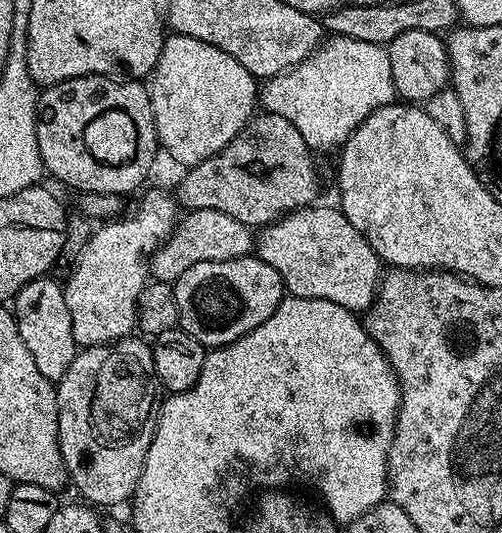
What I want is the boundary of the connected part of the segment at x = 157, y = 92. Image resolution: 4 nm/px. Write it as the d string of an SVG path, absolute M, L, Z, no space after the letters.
M170 33L159 52L159 60L155 64L151 81L148 83L149 99L153 109L153 119L157 129L157 141L160 149L165 150L181 165L188 168L215 156L254 117L259 106L259 82L253 77L235 56L227 56L223 48L215 48L215 44L207 44L203 40L195 40L195 36L183 36Z

